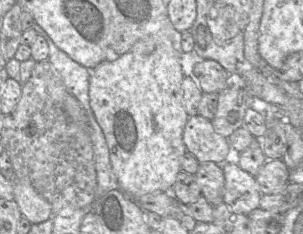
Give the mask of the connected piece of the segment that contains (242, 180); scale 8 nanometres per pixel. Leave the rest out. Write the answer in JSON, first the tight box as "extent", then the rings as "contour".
{"extent":[222,157,261,215],"contour":[[[237,157],[222,164],[224,173],[223,201],[235,213],[247,215],[259,208],[261,191],[254,176],[242,170],[237,164]]]}

